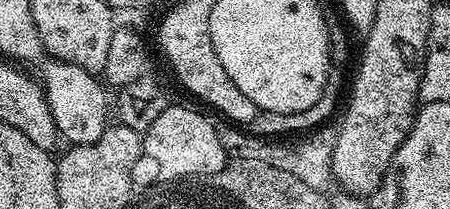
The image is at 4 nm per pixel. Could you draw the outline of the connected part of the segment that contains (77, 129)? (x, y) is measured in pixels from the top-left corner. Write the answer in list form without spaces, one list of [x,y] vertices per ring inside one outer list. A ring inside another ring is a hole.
[[[49,59],[46,62],[41,69],[39,81],[45,90],[45,98],[51,107],[51,115],[57,124],[58,134],[64,140],[66,137],[70,146],[93,145],[95,139],[103,136],[107,128],[107,120],[105,121],[106,86],[83,67],[75,67],[71,63],[56,59]]]

